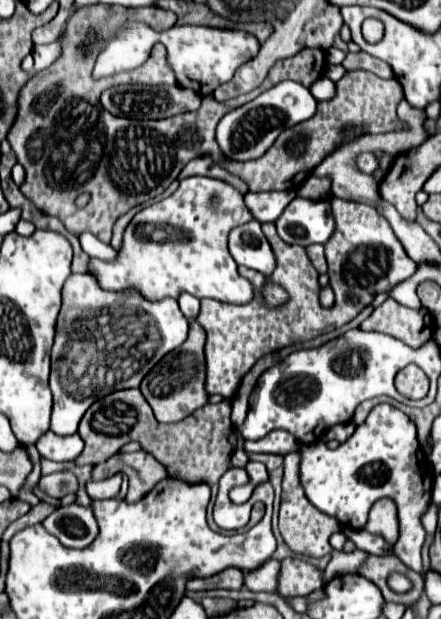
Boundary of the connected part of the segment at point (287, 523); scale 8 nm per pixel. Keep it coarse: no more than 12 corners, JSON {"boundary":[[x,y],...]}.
{"boundary":[[301,453],[285,455],[279,531],[301,555],[333,553],[341,523],[305,497]]}

